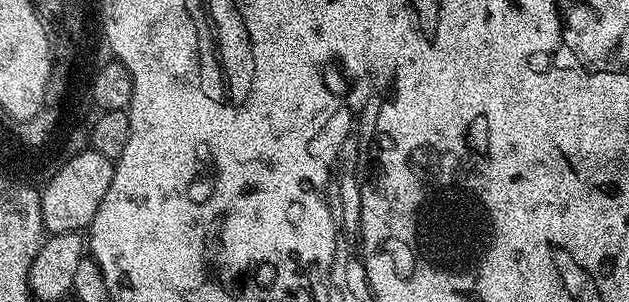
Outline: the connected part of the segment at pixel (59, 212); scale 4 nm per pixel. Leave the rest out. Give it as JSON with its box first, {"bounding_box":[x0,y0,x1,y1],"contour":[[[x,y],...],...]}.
{"bounding_box":[44,150,114,233],"contour":[[[92,150],[75,153],[72,163],[52,173],[46,182],[44,191],[44,223],[46,233],[81,232],[88,229],[89,223],[103,202],[103,194],[113,181],[114,161],[103,158],[103,154]]]}

